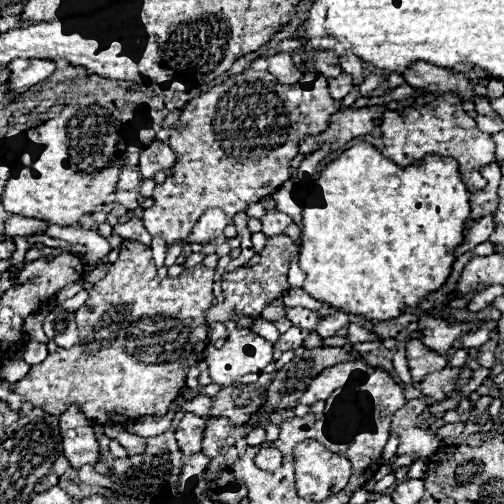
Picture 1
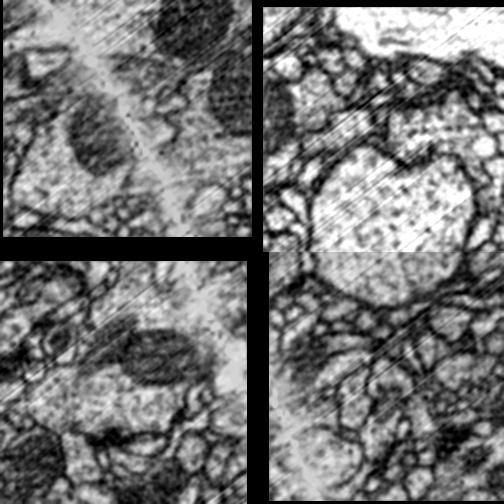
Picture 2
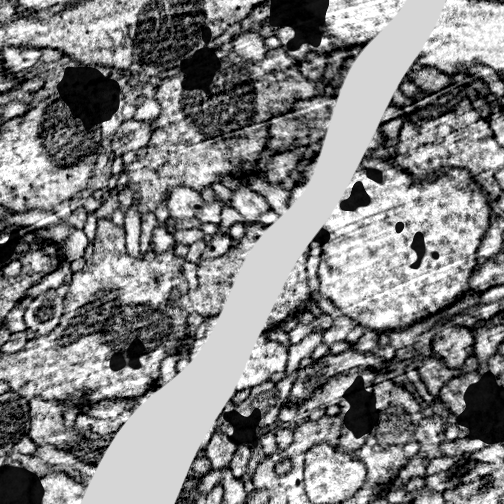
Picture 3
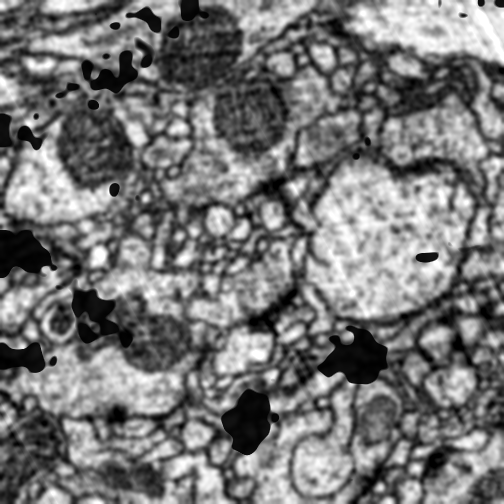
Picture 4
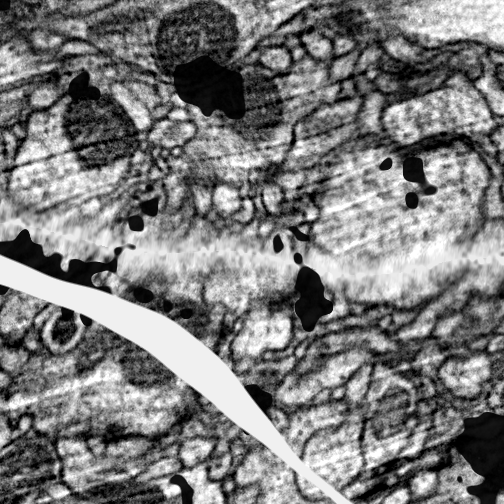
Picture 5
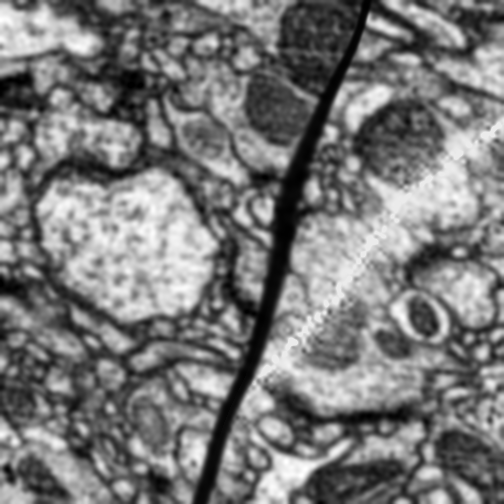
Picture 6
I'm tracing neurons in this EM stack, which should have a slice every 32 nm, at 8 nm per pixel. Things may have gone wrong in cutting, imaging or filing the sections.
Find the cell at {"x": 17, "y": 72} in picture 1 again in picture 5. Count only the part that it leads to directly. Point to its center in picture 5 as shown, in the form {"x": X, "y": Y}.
{"x": 48, "y": 43}

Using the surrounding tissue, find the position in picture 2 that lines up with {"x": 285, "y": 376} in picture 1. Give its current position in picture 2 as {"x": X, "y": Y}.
{"x": 294, "y": 364}

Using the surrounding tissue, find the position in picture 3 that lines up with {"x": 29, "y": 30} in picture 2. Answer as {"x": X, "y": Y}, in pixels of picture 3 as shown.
{"x": 3, "y": 29}

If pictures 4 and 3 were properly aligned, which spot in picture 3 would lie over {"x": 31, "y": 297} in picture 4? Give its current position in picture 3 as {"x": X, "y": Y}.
{"x": 15, "y": 288}

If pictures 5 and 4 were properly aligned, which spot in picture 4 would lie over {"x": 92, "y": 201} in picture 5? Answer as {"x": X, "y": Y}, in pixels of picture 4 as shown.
{"x": 86, "y": 222}

